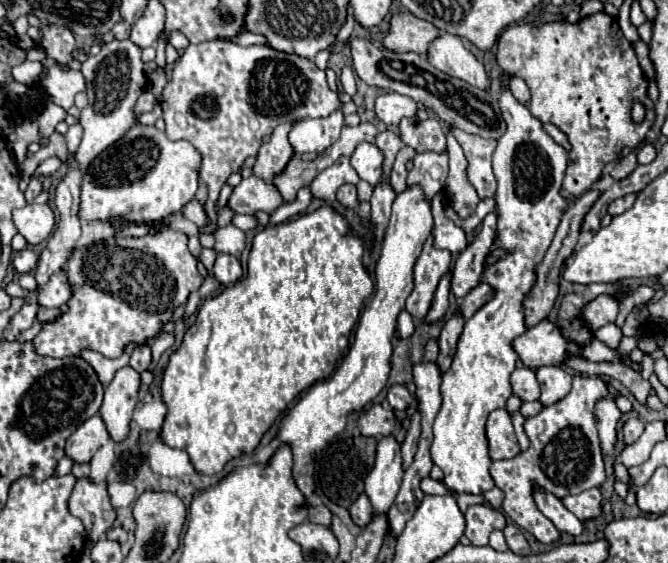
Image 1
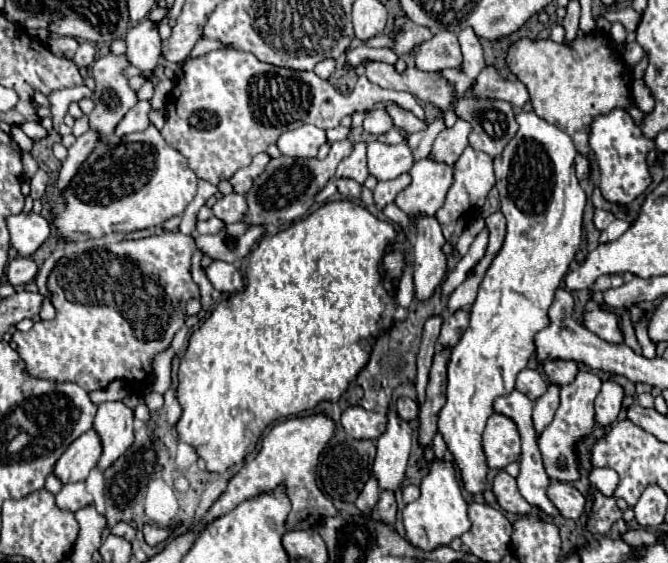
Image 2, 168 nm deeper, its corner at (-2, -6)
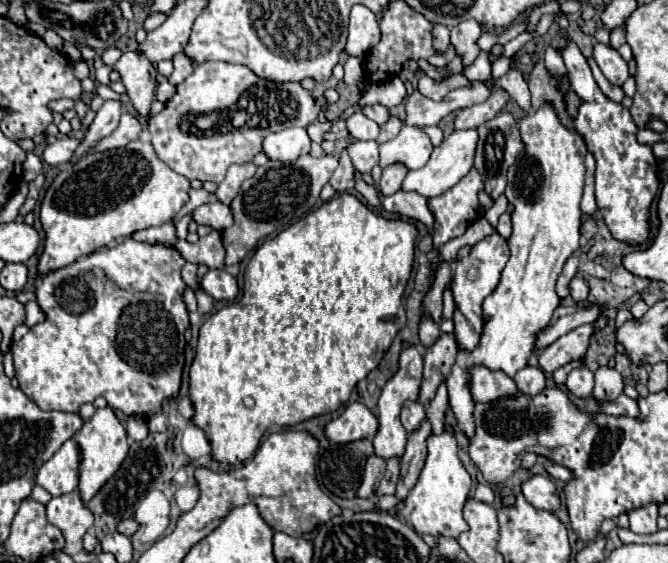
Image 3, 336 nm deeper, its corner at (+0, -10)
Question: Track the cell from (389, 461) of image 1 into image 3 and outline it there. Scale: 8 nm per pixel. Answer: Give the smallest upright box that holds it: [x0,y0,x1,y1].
[374,346,422,458]

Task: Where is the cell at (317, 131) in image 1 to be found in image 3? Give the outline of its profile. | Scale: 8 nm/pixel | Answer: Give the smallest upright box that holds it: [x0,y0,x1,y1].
[264,128,310,162]

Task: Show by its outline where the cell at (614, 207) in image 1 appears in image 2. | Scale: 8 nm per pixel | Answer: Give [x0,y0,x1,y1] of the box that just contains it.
[594,210,614,230]

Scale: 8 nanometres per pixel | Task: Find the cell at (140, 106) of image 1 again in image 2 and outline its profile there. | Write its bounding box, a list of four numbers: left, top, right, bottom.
[114,102,150,138]

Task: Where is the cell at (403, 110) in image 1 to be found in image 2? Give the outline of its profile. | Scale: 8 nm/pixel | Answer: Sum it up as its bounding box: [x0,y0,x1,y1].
[364,110,392,134]

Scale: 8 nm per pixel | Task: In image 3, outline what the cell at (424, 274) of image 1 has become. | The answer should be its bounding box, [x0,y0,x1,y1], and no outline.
[378,190,434,230]

